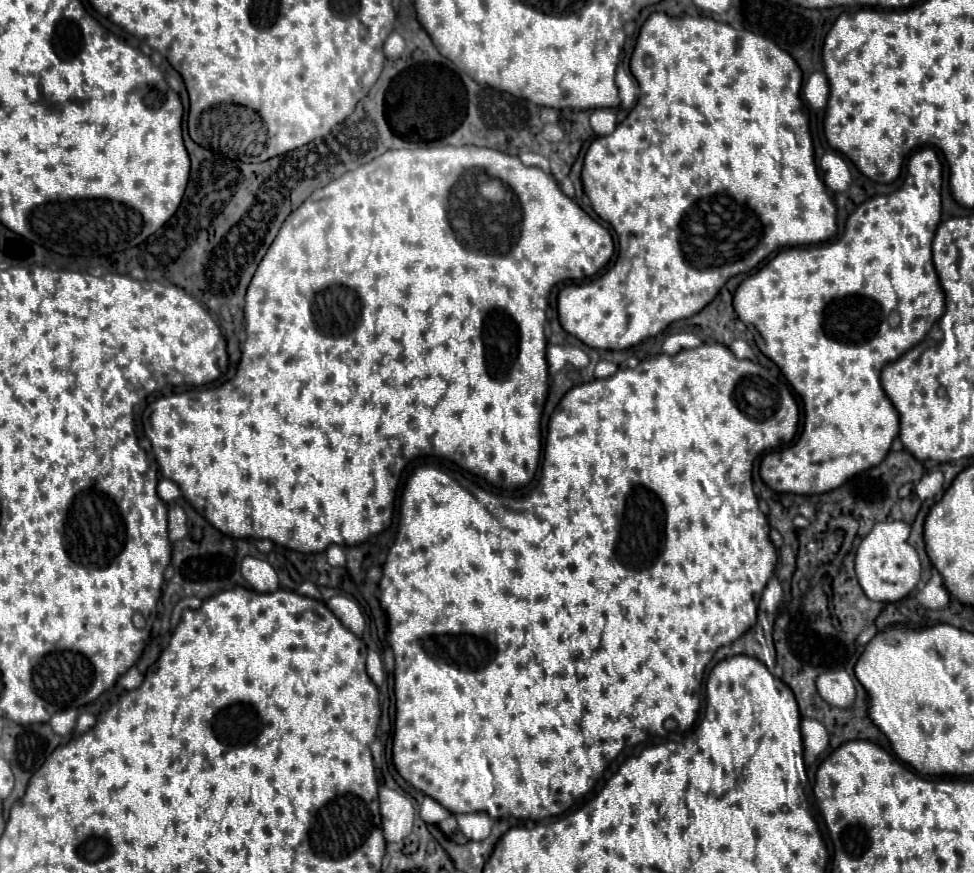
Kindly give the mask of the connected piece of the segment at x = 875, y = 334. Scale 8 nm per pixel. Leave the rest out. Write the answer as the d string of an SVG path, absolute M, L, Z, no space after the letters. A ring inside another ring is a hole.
M924 147L920 151L916 151L910 159L908 159L908 173L906 179L902 183L902 187L890 195L878 195L872 197L864 203L860 203L854 213L848 217L846 221L846 229L844 235L828 245L814 245L814 247L790 247L790 249L782 249L780 253L776 253L766 265L762 265L756 273L748 275L746 279L740 281L740 285L734 291L734 311L738 315L738 319L754 331L754 341L758 345L758 349L772 359L780 371L784 373L784 377L788 379L788 383L794 387L794 391L800 395L802 403L804 403L804 429L802 435L796 443L786 446L780 451L772 451L766 453L762 457L760 463L760 477L762 481L780 493L800 493L800 495L814 495L814 493L826 493L832 491L834 487L840 487L846 479L854 477L860 471L866 471L866 467L874 467L878 465L890 451L892 441L898 435L898 413L894 411L894 405L890 403L890 399L886 397L882 385L880 385L880 371L886 363L898 359L902 353L906 353L908 349L912 349L914 345L918 345L926 333L932 329L932 325L942 317L944 311L944 295L942 295L942 287L938 283L938 275L934 271L932 265L932 237L934 231L940 223L940 187L942 187L942 167L938 161L938 155L934 149ZM896 311L900 315L900 325L898 329L892 329L888 323L890 313Z

